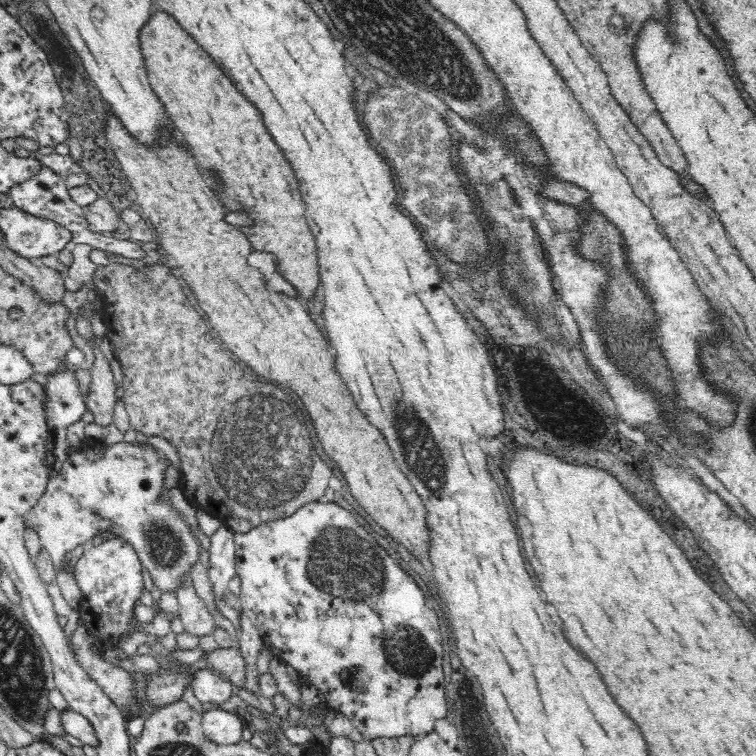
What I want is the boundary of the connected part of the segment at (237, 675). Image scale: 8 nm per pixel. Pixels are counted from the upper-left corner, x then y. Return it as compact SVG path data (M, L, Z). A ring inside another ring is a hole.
M218 648L214 652L205 654L205 666L219 674L232 685L243 688L246 680L246 662L241 652L236 648Z

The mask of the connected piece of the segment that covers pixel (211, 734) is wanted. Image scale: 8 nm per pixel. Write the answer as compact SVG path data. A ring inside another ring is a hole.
M211 709L202 714L204 735L215 744L230 745L242 741L242 723L235 712Z

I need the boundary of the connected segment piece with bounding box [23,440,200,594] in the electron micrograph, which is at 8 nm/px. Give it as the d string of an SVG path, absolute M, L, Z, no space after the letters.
M126 441L118 442L115 444L106 444L100 442L82 442L78 447L71 447L68 452L66 462L64 462L63 467L59 470L59 473L52 477L47 484L47 489L44 491L44 494L39 498L39 501L31 508L30 512L24 516L24 529L27 527L32 527L38 533L38 536L43 544L43 548L46 549L46 552L51 556L53 560L54 570L58 573L63 567L62 562L69 557L70 552L76 548L76 546L82 546L82 544L89 544L90 540L96 539L96 536L100 534L106 534L109 532L110 537L123 538L132 548L137 552L142 566L146 568L146 572L150 574L153 584L161 590L162 593L173 592L176 594L176 590L180 588L182 584L182 578L186 574L190 574L192 566L196 562L200 562L200 545L194 537L192 530L190 529L190 524L186 522L183 517L180 517L176 510L172 507L172 502L170 499L167 501L162 501L160 496L162 492L167 492L168 489L164 487L164 478L166 478L166 456L162 451L156 449L153 445L140 445L138 442L130 443Z

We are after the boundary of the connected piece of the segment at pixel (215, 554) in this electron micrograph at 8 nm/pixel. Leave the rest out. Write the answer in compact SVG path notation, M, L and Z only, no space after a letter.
M222 525L214 534L210 536L209 561L207 575L210 579L212 591L217 599L217 606L222 615L232 623L236 632L237 639L242 633L240 613L233 610L224 602L224 596L229 593L227 586L230 579L235 575L236 557L234 538L235 533Z

